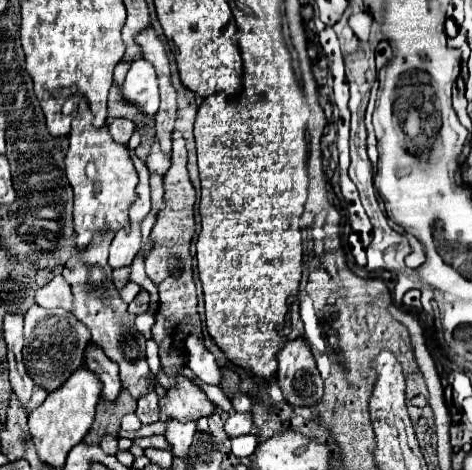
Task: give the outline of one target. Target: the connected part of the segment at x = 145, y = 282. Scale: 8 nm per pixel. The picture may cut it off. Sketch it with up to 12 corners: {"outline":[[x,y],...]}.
{"outline":[[144,258],[133,260],[130,280],[150,293],[148,311],[158,307],[158,285],[146,275]]}

